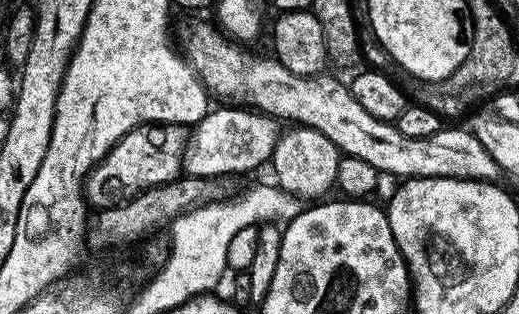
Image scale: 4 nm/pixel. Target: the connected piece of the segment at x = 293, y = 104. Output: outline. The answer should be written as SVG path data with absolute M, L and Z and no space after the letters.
M198 20L195 24L188 25L182 32L182 40L180 36L180 48L186 61L202 79L202 85L206 87L207 93L214 95L215 92L216 95L223 96L226 99L223 101L226 102L241 101L243 105L267 116L273 116L282 122L290 120L286 122L320 130L320 134L328 137L339 152L347 156L364 158L364 162L376 166L379 174L386 175L387 172L390 176L398 176L397 178L423 176L424 178L456 178L457 180L485 180L487 182L499 179L500 173L492 154L488 154L488 150L484 150L484 146L480 146L480 142L474 137L473 131L469 127L443 126L440 131L428 138L404 138L404 134L400 134L400 130L391 121L372 118L372 114L368 114L368 110L364 110L364 106L360 106L360 102L356 102L349 87L345 83L341 84L336 77L326 76L327 74L316 76L292 74L292 70L284 67L277 58L271 58L269 55L267 55L268 57L253 56L246 49L249 47L243 46L237 40L230 39L217 23L205 24L204 21Z

